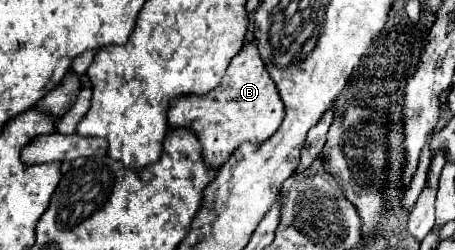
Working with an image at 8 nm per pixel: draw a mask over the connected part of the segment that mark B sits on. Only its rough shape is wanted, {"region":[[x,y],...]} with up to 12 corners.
{"region":[[254,43],[222,85],[178,97],[170,129],[194,131],[210,169],[280,127],[284,105]]}

